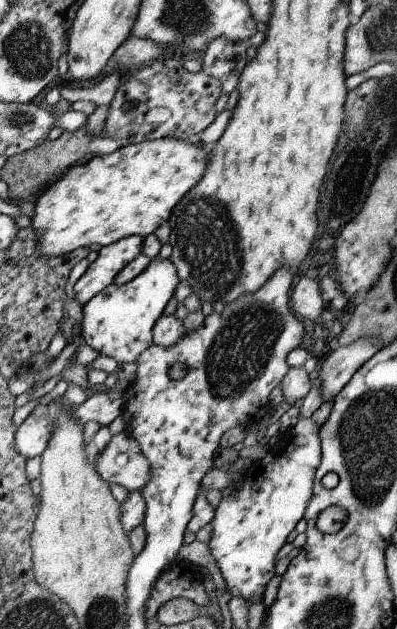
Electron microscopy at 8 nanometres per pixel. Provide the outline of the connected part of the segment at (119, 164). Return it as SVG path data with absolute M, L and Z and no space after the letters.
M165 137L121 146L111 155L99 155L87 163L72 166L33 199L35 213L30 227L39 233L41 255L45 258L60 257L90 245L109 246L130 236L145 239L169 220L181 197L201 180L207 159L209 150L207 147L203 149L201 143Z

